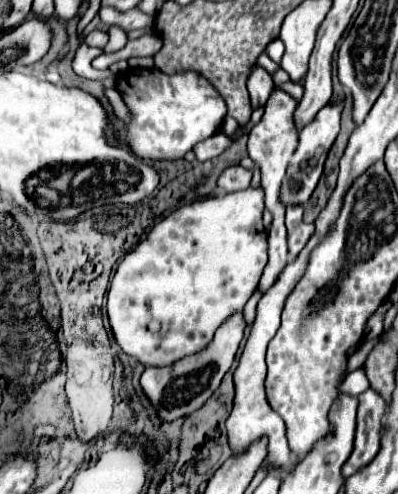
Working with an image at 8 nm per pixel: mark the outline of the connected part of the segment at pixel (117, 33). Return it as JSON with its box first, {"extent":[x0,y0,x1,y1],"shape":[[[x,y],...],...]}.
{"extent":[104,26,128,54],"shape":[[[110,26],[108,34],[110,34],[110,42],[104,46],[104,54],[108,54],[108,52],[118,52],[118,50],[122,50],[122,48],[126,46],[128,38],[126,38],[126,32],[124,32],[122,28]]]}

